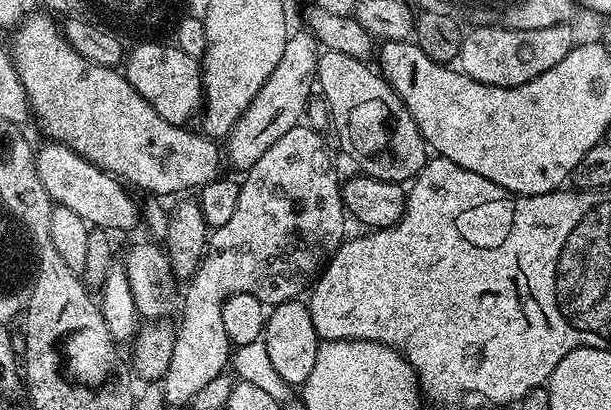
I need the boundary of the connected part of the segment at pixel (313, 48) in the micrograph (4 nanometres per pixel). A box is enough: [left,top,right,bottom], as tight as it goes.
[224,30,318,163]

